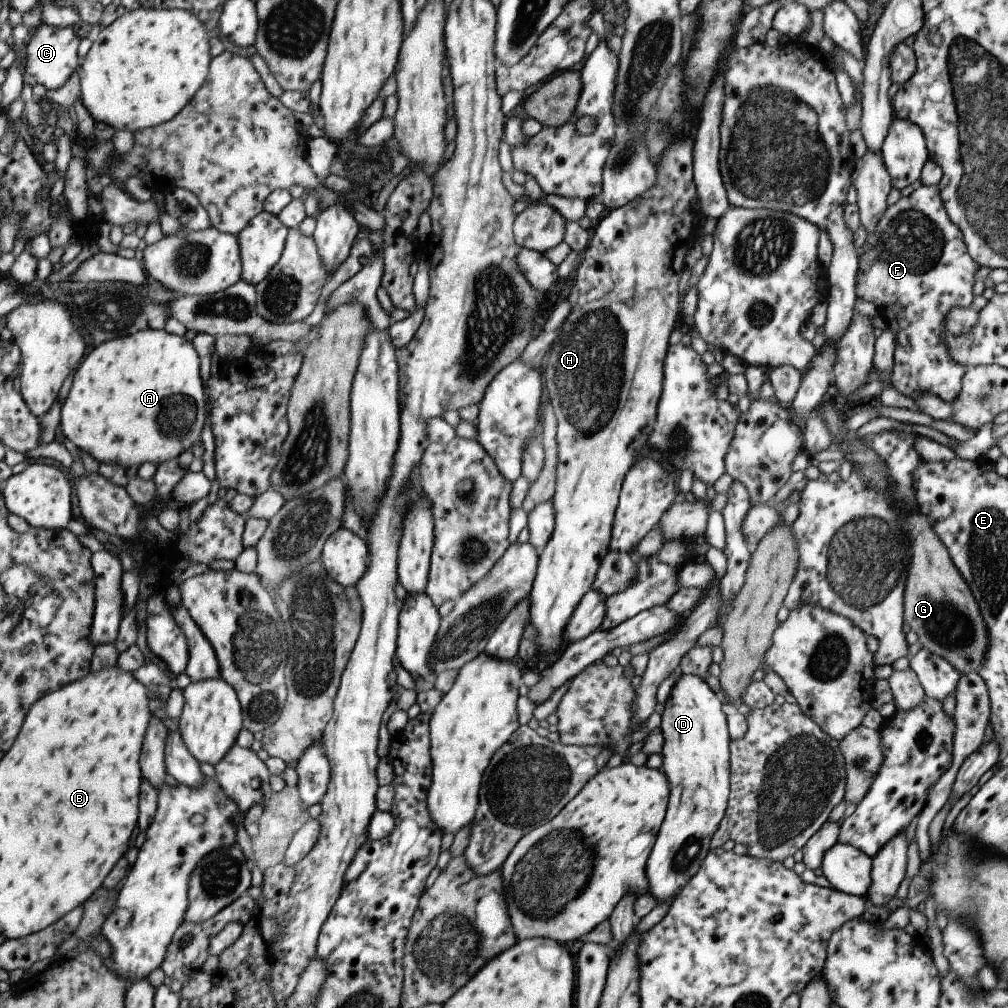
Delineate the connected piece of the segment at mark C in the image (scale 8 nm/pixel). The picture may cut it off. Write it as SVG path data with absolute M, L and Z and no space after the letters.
M39 24L30 28L25 44L25 68L23 70L23 83L33 87L41 84L46 90L60 88L75 71L78 72L77 47L80 39L73 34L71 27L53 28L47 24Z

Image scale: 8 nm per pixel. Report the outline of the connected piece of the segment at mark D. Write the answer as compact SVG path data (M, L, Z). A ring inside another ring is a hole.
M680 674L675 680L673 690L669 692L663 712L661 712L661 724L657 731L663 736L663 747L660 752L663 766L661 772L665 774L669 782L669 806L665 810L665 818L659 826L659 834L655 838L655 844L647 857L644 868L648 880L648 892L654 896L658 905L669 898L677 888L681 888L697 872L703 857L709 850L708 844L711 835L717 830L717 825L723 818L727 797L729 796L729 744L726 716L727 711L723 702L709 689L709 686L700 677Z

